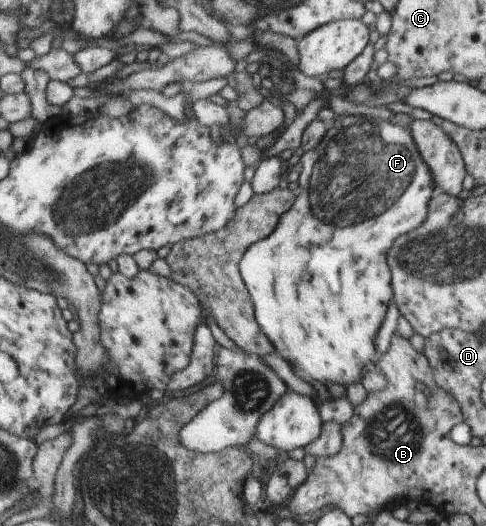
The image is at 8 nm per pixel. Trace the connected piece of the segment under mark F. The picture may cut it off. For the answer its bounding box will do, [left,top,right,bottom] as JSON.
[239,116,434,387]

